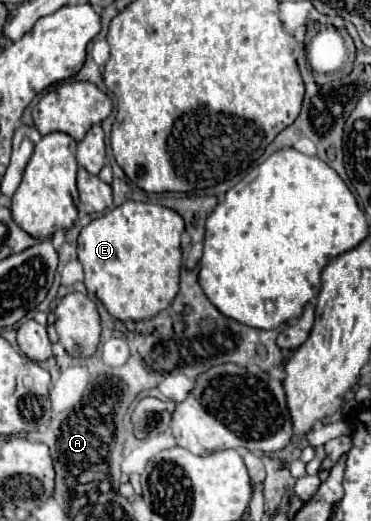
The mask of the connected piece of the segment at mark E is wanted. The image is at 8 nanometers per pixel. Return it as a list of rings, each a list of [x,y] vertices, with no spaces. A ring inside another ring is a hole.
[[[126,201],[94,219],[78,237],[78,261],[84,267],[86,289],[120,321],[152,319],[156,313],[168,309],[178,293],[182,231],[184,219],[176,211],[152,203]]]

